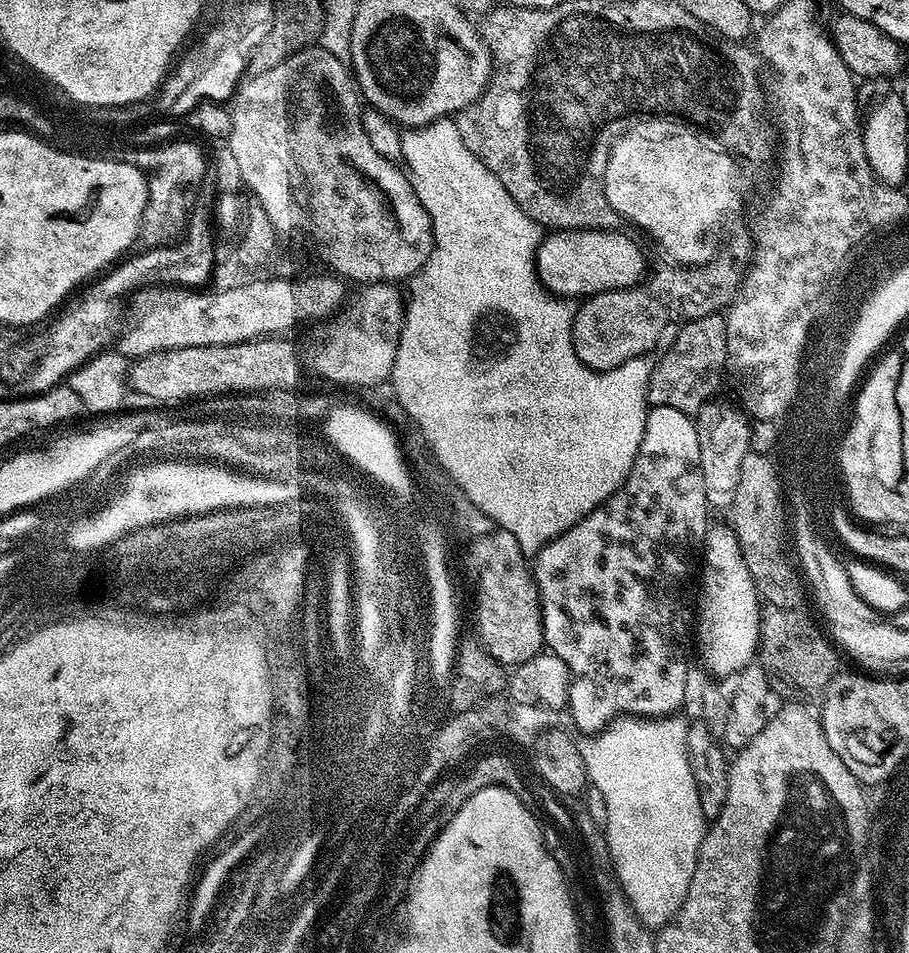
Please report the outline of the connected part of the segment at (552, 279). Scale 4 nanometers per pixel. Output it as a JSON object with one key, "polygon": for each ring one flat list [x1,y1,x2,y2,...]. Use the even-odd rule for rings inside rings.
{"polygon":[[566,228,552,230,536,251,536,277,553,296,587,298,610,290,630,288,645,279,644,252,624,230]]}

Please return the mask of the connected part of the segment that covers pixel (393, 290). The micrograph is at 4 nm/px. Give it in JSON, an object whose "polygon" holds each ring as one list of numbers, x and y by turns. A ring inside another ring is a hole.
{"polygon":[[389,281,363,285,333,320,315,327,304,349,307,371,309,368,312,373,344,386,364,388,389,381,405,314,404,296,397,288,395,283]]}

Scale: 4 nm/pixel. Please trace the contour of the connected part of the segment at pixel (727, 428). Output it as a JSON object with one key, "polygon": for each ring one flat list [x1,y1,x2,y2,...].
{"polygon":[[714,398,695,415,698,430,699,454,702,457,703,484,709,507,731,507,741,477,742,459,752,448,752,422,737,403]]}

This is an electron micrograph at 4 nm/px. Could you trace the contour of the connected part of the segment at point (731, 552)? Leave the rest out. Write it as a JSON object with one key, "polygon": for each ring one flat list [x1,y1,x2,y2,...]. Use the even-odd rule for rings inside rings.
{"polygon":[[711,525,702,545,702,556,703,552,700,617,694,620,694,636,700,639,700,656,704,659,705,668,716,678,721,678,744,668,741,664,733,664,732,659,739,656,750,662,757,659,762,599,731,525],[715,656,720,657,719,664,716,664]]}

